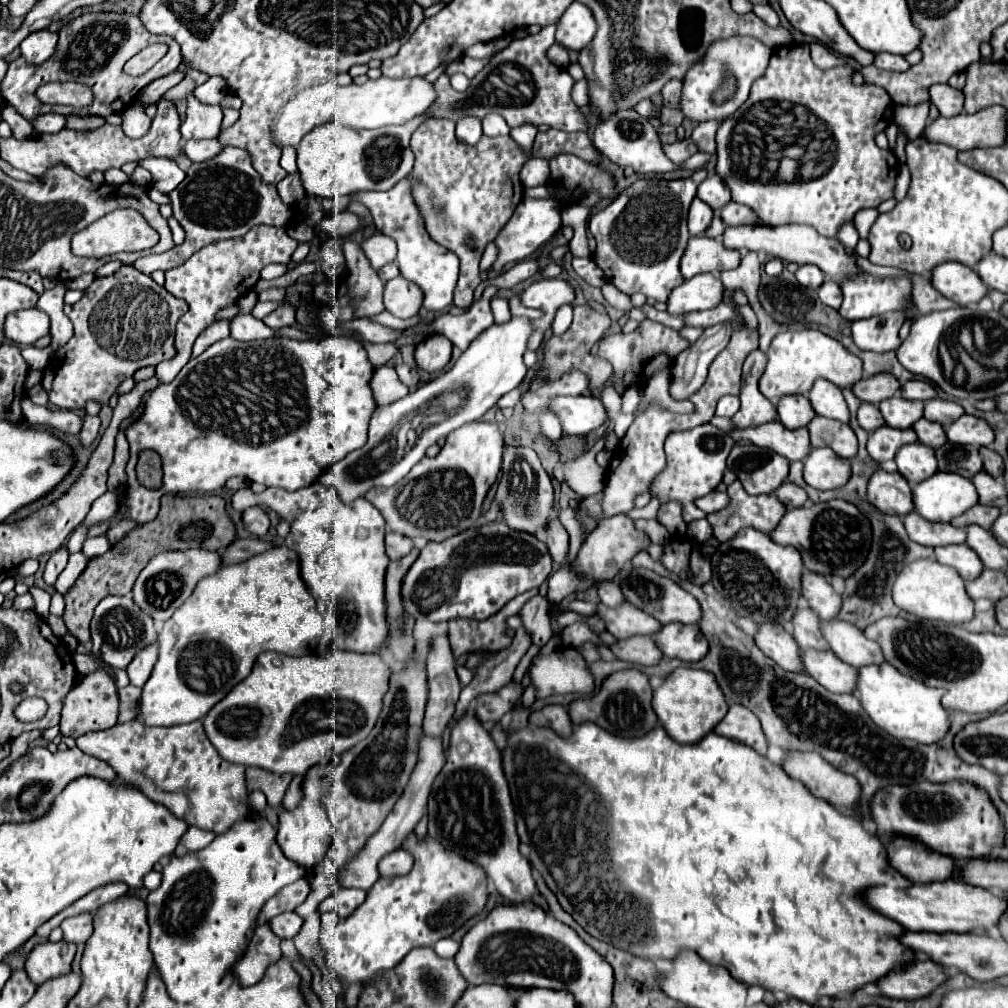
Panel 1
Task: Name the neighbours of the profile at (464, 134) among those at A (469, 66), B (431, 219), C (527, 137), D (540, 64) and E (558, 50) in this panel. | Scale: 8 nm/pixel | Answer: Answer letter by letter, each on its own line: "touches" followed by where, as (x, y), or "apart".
A: apart
B: touches (461, 141)
C: apart
D: touches (470, 115)
E: apart

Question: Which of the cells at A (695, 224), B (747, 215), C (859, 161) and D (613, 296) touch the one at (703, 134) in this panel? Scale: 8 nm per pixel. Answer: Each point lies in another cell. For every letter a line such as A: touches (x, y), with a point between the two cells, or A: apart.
A: apart
B: apart
C: touches (715, 137)
D: apart

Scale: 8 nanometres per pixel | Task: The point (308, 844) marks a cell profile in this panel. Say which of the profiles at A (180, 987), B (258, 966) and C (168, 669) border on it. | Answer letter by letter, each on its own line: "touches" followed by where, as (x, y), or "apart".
A: touches (286, 855)
B: apart
C: apart

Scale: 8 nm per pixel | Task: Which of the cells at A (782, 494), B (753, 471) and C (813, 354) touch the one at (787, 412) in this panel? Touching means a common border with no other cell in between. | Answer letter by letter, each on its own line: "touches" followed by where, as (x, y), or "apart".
A: apart
B: apart
C: touches (789, 394)

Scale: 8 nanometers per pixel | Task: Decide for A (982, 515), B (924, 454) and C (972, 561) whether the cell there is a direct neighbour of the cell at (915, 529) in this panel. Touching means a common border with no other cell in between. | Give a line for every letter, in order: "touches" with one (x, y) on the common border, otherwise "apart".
A: touches (956, 526)
B: apart
C: touches (949, 544)

